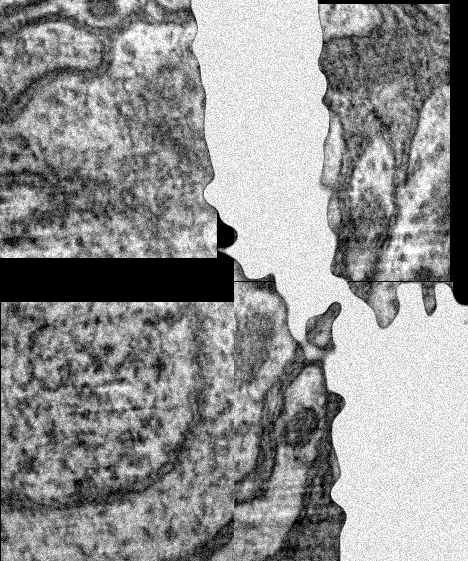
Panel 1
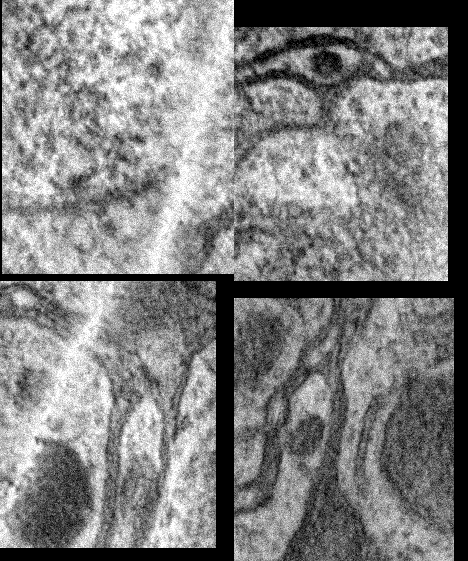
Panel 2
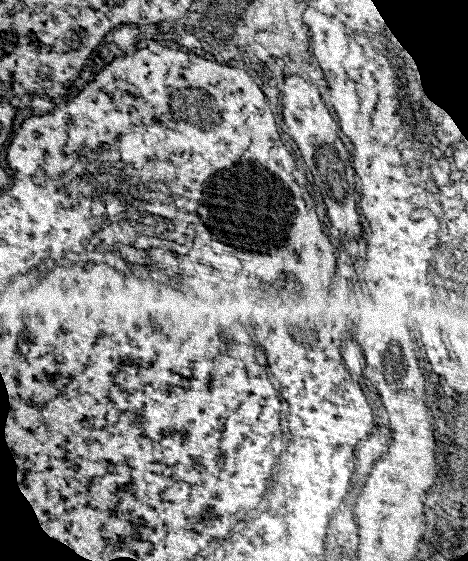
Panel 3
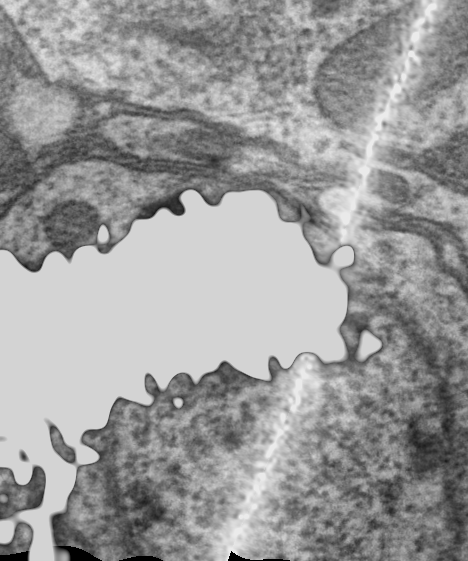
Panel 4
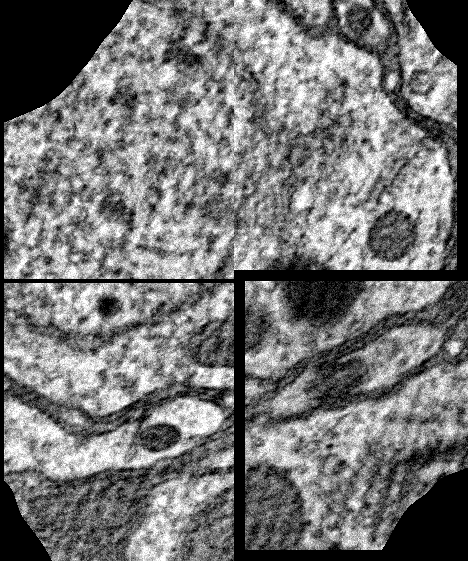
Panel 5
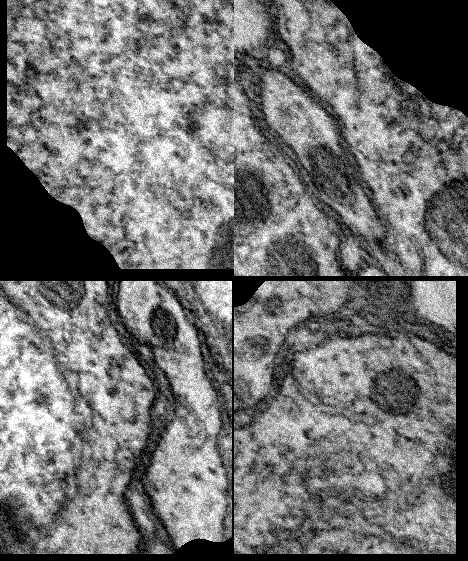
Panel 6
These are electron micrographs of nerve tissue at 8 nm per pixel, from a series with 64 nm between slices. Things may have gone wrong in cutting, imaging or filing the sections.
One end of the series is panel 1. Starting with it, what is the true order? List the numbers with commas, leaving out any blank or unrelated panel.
1, 2, 3, 4, 5, 6

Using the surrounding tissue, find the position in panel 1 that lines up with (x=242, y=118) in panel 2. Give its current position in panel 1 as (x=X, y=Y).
(x=15, y=60)

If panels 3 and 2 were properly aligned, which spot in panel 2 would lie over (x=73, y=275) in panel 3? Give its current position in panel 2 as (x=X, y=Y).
(x=319, y=230)

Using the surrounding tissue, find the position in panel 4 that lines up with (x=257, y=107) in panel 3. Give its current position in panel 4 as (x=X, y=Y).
(x=102, y=172)

